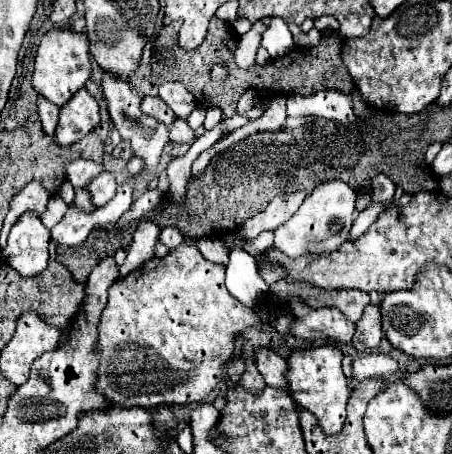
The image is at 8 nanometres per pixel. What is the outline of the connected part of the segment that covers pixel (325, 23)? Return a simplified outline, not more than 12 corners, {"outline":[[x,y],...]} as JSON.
{"outline":[[320,17],[314,21],[320,33],[338,31],[334,17]]}

